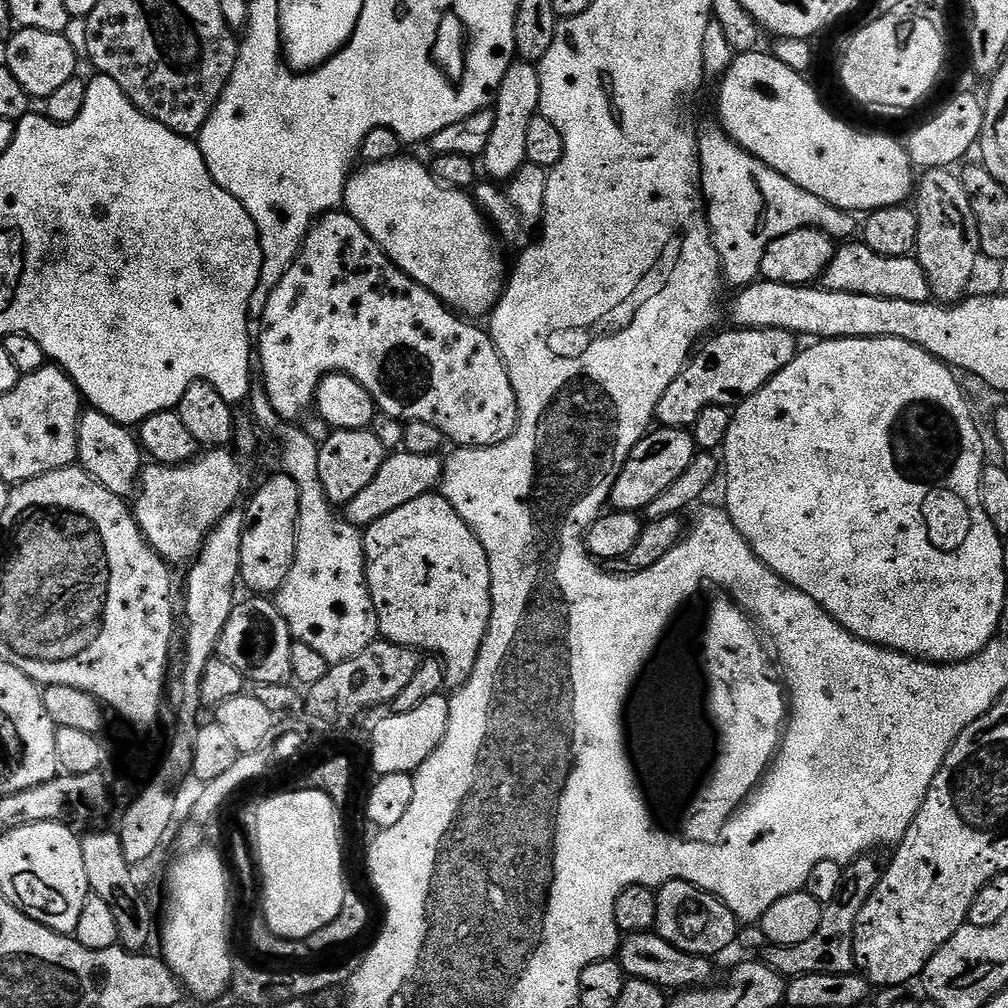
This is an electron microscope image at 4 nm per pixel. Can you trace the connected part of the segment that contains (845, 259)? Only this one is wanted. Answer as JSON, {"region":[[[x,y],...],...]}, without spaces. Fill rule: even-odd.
{"region":[[[844,242],[836,249],[822,277],[822,287],[842,294],[862,294],[870,298],[890,298],[902,302],[929,303],[932,291],[922,266],[912,256],[874,254],[863,242]]]}

